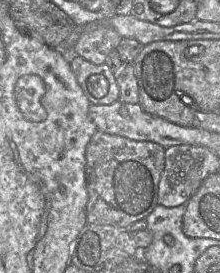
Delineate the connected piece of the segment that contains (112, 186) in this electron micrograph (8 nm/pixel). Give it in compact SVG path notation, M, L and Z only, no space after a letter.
M97 130L85 151L87 223L126 229L146 219L158 202L158 187L165 166L165 148L151 141L135 141Z

